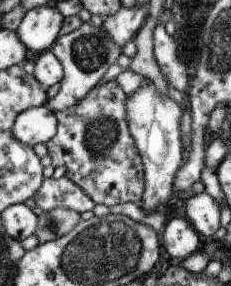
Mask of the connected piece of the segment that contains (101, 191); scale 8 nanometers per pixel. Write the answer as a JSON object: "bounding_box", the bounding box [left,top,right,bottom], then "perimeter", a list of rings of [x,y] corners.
{"bounding_box":[45,79,143,207],"perimeter":[[[115,79],[96,84],[75,106],[54,111],[56,133],[45,143],[51,166],[62,165],[72,183],[106,207],[126,201],[138,205],[143,194],[143,167],[127,128],[126,98]]]}

